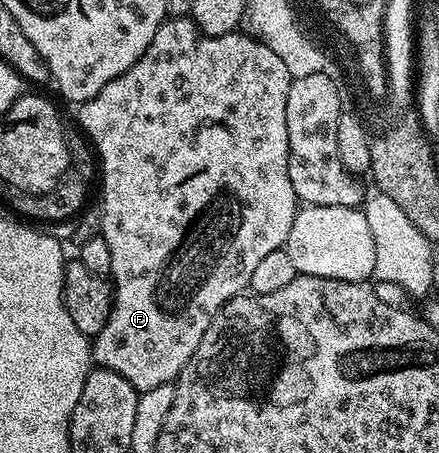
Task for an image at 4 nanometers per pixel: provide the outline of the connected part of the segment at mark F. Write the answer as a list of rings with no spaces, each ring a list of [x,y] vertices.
[[[167,18],[154,33],[154,41],[146,45],[146,53],[126,73],[114,77],[93,99],[79,104],[80,123],[86,134],[92,138],[96,151],[100,154],[100,167],[104,170],[104,212],[100,215],[99,234],[110,245],[111,278],[114,280],[112,312],[102,325],[100,332],[91,340],[92,362],[98,367],[108,367],[114,373],[126,377],[130,385],[140,391],[158,389],[172,383],[180,376],[180,371],[194,357],[202,333],[210,329],[214,317],[248,287],[254,268],[266,256],[285,246],[298,210],[298,200],[294,185],[290,185],[288,168],[288,134],[286,133],[286,97],[290,93],[292,78],[286,61],[274,53],[265,43],[251,34],[204,35],[196,28],[191,18]]]

